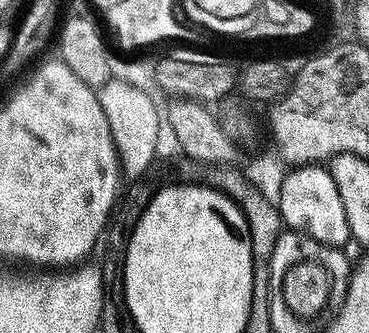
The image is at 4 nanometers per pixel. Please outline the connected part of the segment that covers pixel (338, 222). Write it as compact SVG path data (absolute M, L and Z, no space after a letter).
M324 164L298 165L288 170L289 174L282 176L280 181L280 196L275 204L275 209L281 212L281 217L285 220L284 228L292 230L302 237L310 237L319 244L345 247L350 244L351 234L347 223L347 210L343 207L343 199L339 195L339 187L336 186L335 179L332 178L330 170Z

